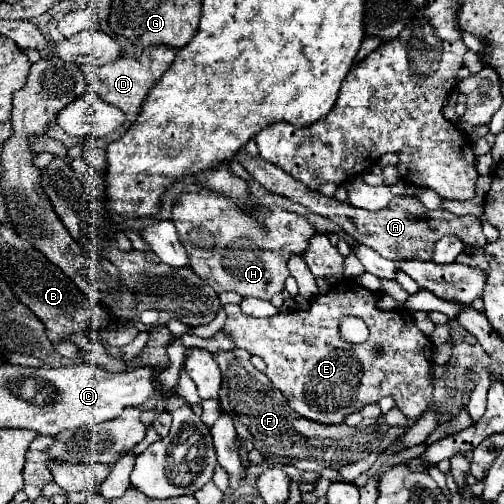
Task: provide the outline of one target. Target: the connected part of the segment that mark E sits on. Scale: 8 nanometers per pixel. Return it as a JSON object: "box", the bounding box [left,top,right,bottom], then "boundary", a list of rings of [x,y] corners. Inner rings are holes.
{"box":[222,281,432,425],"boundary":[[[340,281],[338,285],[330,287],[328,293],[318,295],[310,301],[306,311],[288,311],[278,313],[266,319],[252,319],[246,317],[238,305],[226,305],[226,323],[222,327],[228,333],[236,347],[246,349],[250,355],[258,355],[266,361],[266,377],[274,383],[276,389],[288,399],[290,407],[312,421],[334,425],[342,423],[346,415],[360,411],[368,403],[376,403],[378,399],[390,395],[396,401],[396,407],[404,411],[410,421],[416,421],[432,401],[432,341],[416,327],[414,319],[408,313],[398,311],[384,311],[378,307],[376,293],[360,287],[356,281]],[[354,315],[366,321],[370,329],[370,337],[364,343],[346,343],[340,337],[340,323],[344,317]]]}

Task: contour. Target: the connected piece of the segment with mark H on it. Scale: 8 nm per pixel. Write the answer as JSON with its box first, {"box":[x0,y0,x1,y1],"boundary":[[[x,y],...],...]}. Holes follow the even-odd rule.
{"box":[172,191,314,299],"boundary":[[[208,191],[182,193],[182,197],[172,205],[172,221],[188,253],[190,267],[194,269],[198,277],[202,277],[216,293],[234,291],[234,293],[240,293],[242,297],[258,297],[258,299],[272,299],[272,295],[284,289],[284,281],[290,275],[286,267],[288,257],[292,253],[304,253],[308,239],[314,235],[314,227],[296,213],[290,213],[280,207],[240,209]],[[260,223],[268,227],[268,233],[260,229]]]}

